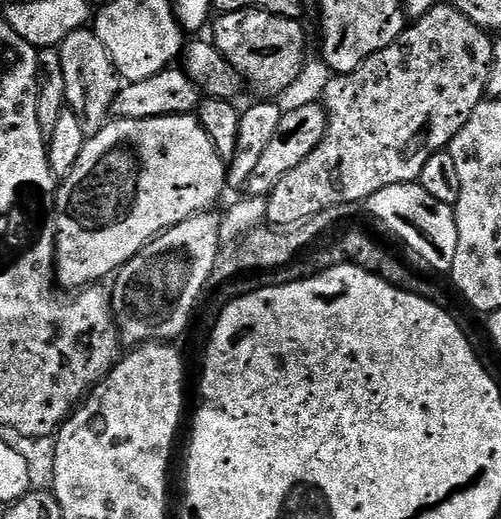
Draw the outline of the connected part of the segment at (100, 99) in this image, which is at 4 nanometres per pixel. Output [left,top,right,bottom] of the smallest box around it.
[57,28,120,137]

